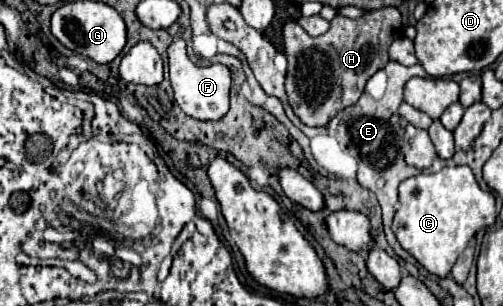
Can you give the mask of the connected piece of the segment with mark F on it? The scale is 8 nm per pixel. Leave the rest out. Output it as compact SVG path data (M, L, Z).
M174 40L168 48L168 68L170 68L170 84L174 90L174 100L192 118L198 120L220 120L228 112L228 96L230 96L230 70L222 64L196 66L190 62L186 54L186 42Z

